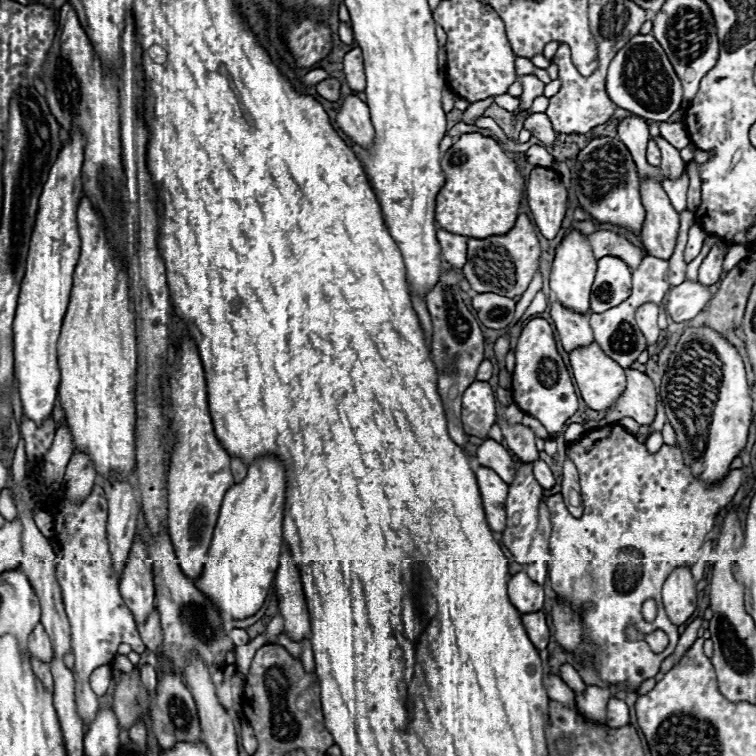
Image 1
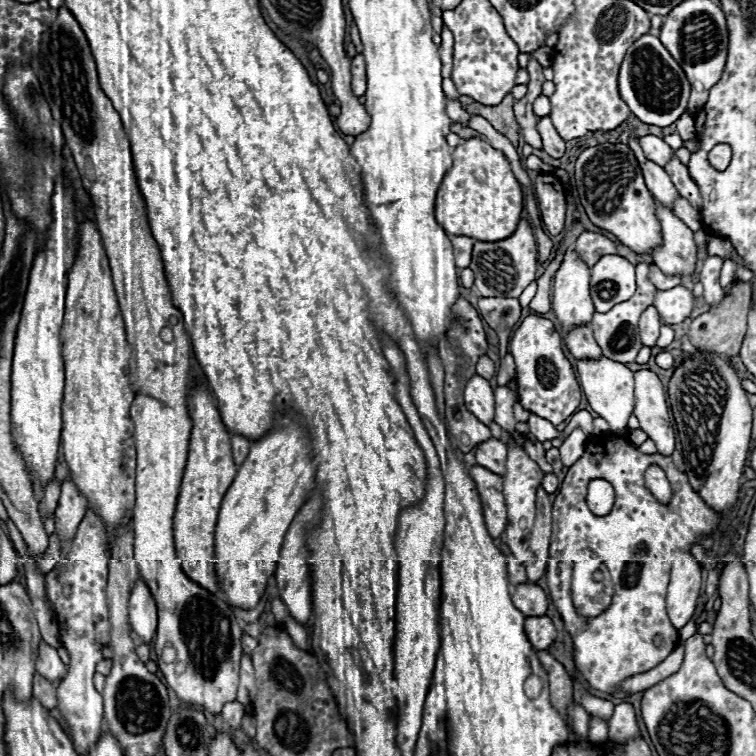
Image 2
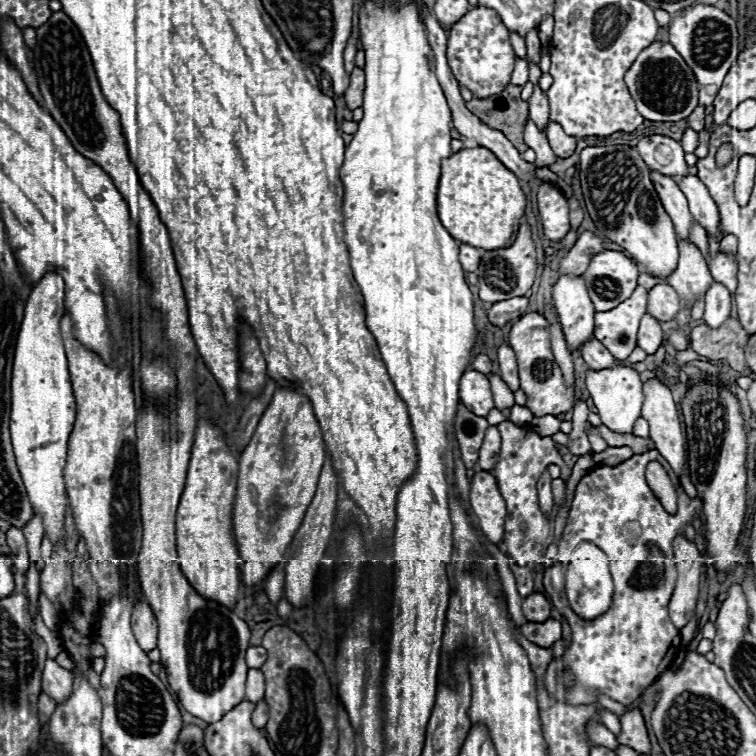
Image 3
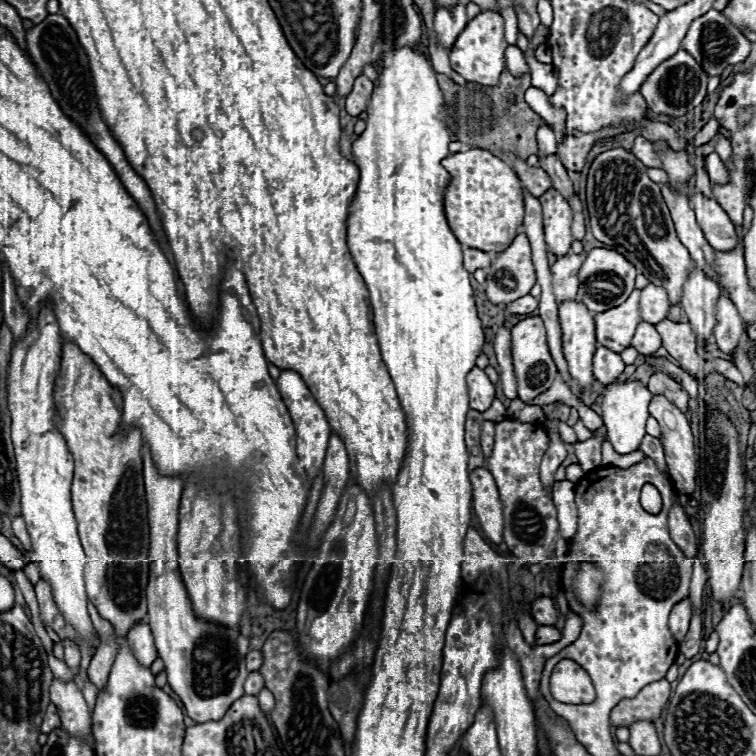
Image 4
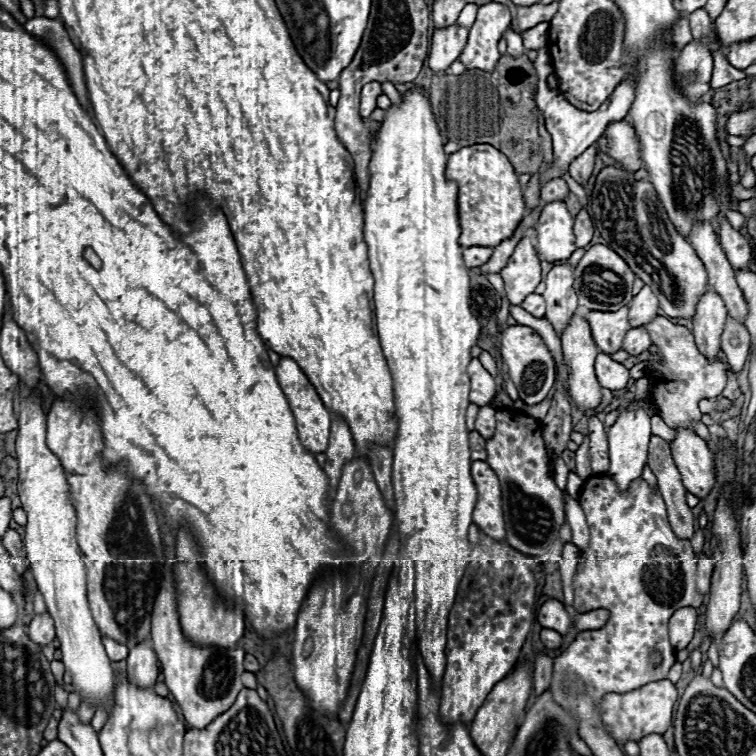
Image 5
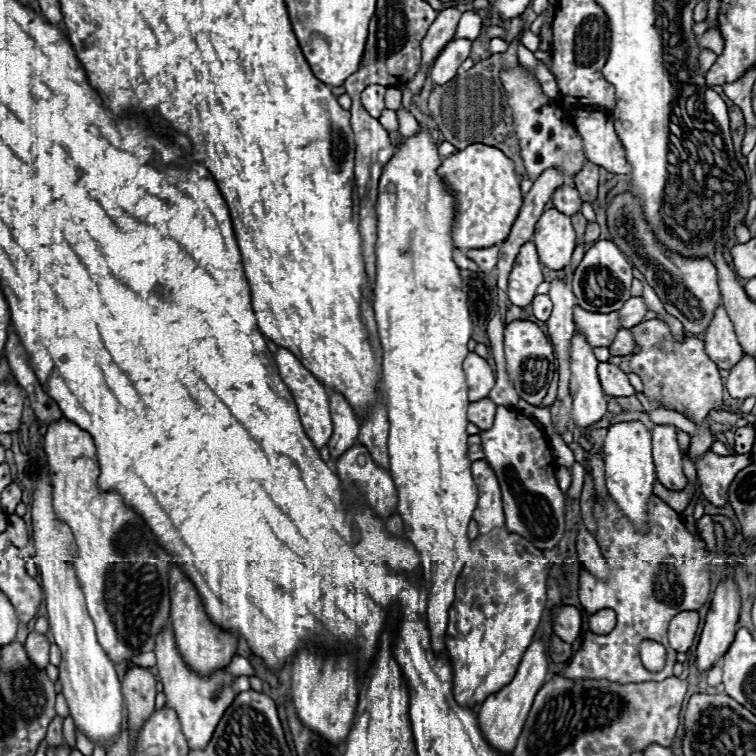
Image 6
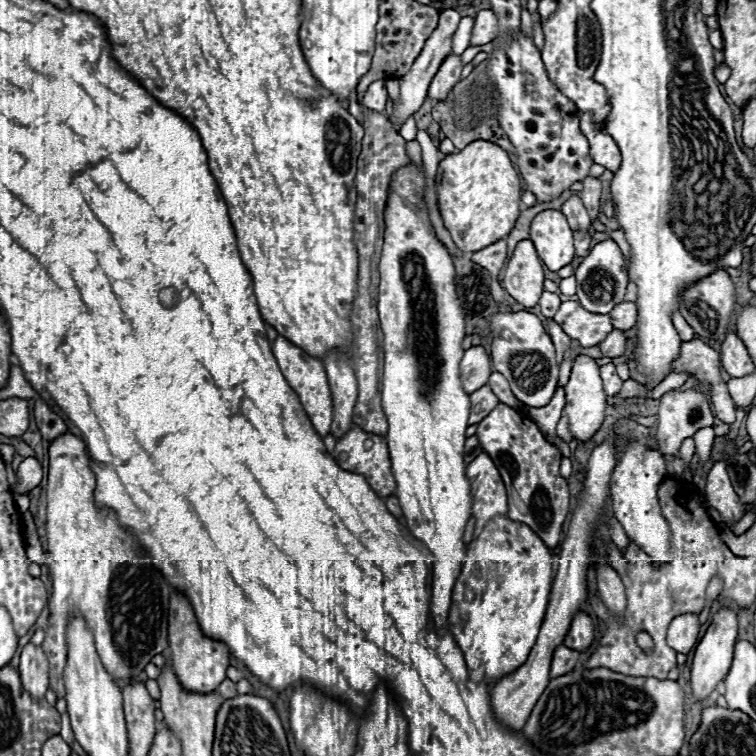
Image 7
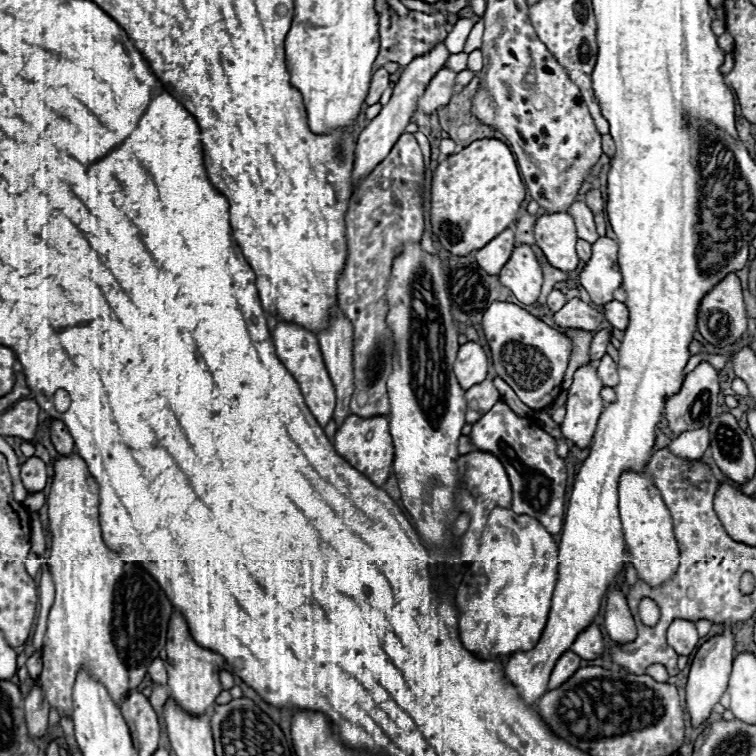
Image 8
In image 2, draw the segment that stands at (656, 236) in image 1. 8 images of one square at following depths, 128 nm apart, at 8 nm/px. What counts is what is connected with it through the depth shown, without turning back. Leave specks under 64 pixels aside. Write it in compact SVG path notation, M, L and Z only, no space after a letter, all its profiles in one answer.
M656 202L656 218L660 222L662 244L652 250L654 264L664 274L694 276L696 272L696 246L694 232L664 204Z

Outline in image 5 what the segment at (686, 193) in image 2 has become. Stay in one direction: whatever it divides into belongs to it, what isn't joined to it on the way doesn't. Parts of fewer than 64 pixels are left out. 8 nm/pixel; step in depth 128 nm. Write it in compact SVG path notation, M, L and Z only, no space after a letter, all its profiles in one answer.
M718 216L716 228L718 228L716 232L718 232L720 246L726 252L730 264L736 270L738 268L748 268L750 262L752 262L752 244L750 244L750 240L744 238L738 230L734 230L724 216Z

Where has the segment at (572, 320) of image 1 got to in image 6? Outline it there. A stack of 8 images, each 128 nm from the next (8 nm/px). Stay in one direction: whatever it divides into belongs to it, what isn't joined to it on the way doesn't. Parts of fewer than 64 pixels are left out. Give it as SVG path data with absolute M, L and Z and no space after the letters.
M600 362L598 376L600 376L602 388L608 396L632 396L634 394L634 388L628 382L628 374L622 372L616 364Z

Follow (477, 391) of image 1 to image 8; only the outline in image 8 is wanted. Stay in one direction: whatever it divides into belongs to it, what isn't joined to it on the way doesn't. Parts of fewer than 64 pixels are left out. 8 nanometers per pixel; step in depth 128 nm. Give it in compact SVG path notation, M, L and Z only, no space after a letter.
M466 342L460 346L454 374L464 390L472 388L474 384L480 384L486 378L488 372L488 356L484 348L476 342Z

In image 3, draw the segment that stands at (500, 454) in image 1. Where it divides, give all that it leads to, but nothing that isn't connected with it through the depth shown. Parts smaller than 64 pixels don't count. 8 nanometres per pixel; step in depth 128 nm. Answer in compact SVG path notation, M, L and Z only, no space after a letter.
M490 426L486 430L486 436L484 436L484 444L480 448L480 456L478 456L478 466L482 470L492 470L496 466L496 460L498 460L498 454L500 454L500 432L496 426Z

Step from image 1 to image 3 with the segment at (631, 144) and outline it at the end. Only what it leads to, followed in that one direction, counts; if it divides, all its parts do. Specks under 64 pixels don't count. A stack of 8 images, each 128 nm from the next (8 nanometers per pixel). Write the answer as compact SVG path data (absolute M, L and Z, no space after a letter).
M656 170L650 172L650 180L668 212L668 216L672 218L674 222L674 228L676 232L682 236L682 238L688 238L688 232L690 232L690 224L692 224L692 216L690 216L690 210L688 210L688 200L686 196L682 194L682 190L678 188L678 184L670 178L670 176L664 176Z

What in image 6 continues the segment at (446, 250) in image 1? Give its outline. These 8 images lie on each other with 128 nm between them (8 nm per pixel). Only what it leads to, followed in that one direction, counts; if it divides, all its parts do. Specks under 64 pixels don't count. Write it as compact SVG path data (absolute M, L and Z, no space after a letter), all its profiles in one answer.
M490 246L490 248L480 248L480 250L468 250L466 256L476 262L484 272L492 272L498 260L498 250L500 246Z

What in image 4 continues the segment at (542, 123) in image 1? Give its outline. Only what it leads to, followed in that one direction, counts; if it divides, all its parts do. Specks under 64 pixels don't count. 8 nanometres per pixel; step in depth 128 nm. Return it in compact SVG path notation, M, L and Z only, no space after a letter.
M608 128L608 130L600 130L596 134L576 134L576 136L564 136L558 142L558 152L556 156L562 160L562 164L566 166L566 170L582 170L584 160L592 148L594 142L608 138L608 136L616 136L626 132L626 128Z

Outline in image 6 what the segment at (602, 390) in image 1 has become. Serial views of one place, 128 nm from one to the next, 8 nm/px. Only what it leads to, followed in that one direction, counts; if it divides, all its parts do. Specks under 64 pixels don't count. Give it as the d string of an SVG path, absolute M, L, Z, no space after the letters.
M638 420L612 424L604 438L608 492L638 530L646 528L646 502L648 502L648 496L652 494L652 484L656 480L650 438L652 438L652 432Z

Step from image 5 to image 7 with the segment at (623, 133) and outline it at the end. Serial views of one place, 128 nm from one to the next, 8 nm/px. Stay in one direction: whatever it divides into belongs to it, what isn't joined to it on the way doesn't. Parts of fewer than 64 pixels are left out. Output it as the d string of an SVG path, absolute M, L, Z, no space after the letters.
M581 112L580 128L582 128L584 136L588 136L590 156L594 160L594 164L600 164L610 172L616 172L616 168L620 168L620 150L618 150L616 142L612 140L612 136L608 136L604 132L602 124L592 122L590 112Z

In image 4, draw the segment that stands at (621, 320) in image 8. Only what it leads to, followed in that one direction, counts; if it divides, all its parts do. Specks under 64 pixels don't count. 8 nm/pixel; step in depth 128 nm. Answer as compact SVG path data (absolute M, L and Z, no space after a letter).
M648 284L646 288L642 288L642 296L640 296L640 314L642 320L648 320L650 324L658 324L660 320L664 320L670 312L670 300L664 288Z

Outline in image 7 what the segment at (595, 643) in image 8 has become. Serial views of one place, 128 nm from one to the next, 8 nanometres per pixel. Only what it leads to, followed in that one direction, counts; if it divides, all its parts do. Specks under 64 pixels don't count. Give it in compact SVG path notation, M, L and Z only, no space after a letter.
M578 610L574 614L570 630L564 638L564 646L572 648L572 650L586 650L592 644L592 640L594 640L592 618L584 610Z

